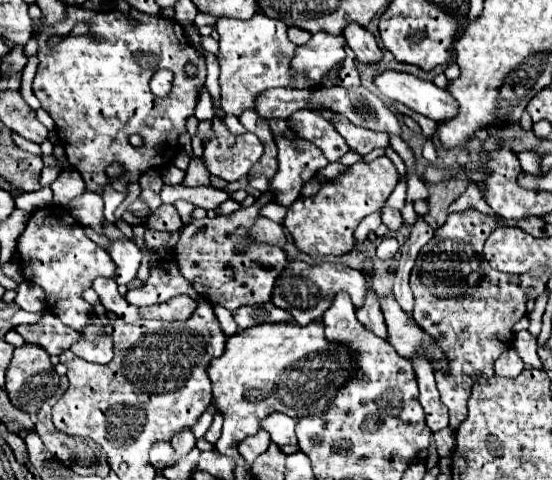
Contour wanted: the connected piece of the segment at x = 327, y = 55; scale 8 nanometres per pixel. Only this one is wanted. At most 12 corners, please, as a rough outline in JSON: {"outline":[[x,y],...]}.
{"outline":[[316,33],[296,49],[294,71],[320,87],[324,75],[344,61],[344,35]]}

